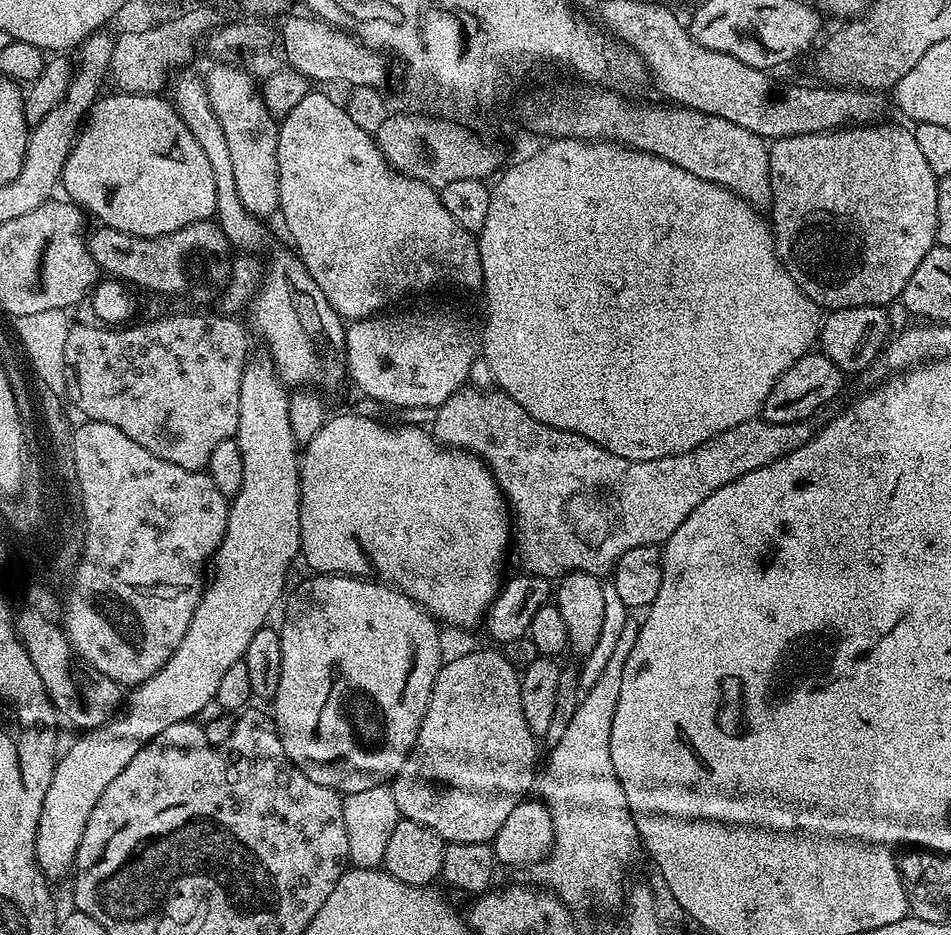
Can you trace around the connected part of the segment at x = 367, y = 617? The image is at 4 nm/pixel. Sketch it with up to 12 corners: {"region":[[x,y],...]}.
{"region":[[372,578],[287,597],[276,729],[341,794],[395,777],[440,632]]}

